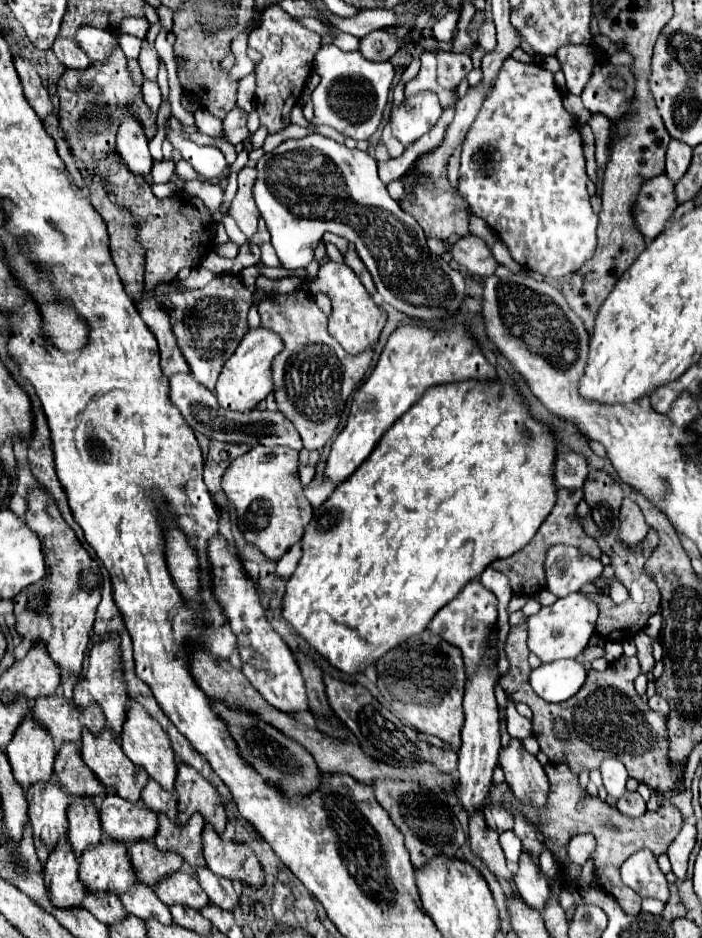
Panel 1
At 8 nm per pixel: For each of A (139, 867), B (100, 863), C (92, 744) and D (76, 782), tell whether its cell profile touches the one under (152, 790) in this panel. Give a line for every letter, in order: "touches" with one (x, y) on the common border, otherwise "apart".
A: apart
B: apart
C: touches (142, 790)
D: apart

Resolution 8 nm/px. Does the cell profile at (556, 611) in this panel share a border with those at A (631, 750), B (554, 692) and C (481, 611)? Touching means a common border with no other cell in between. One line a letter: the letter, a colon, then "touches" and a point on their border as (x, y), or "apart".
A: touches (527, 637)
B: touches (560, 658)
C: apart

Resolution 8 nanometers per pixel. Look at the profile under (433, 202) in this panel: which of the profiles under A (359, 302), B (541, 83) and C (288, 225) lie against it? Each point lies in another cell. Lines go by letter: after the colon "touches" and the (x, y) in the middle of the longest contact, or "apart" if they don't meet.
A: apart
B: touches (465, 201)
C: touches (414, 219)

